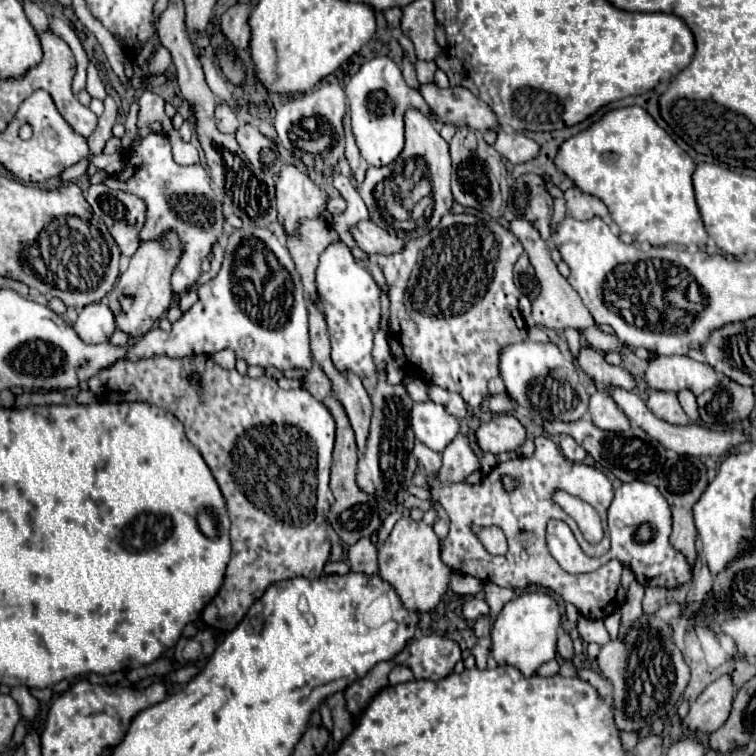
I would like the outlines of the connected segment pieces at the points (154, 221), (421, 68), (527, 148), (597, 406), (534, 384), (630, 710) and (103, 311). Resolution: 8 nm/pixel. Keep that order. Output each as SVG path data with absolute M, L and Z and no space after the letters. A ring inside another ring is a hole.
M136 132L134 140L130 144L130 150L128 150L128 158L124 160L122 172L106 174L104 184L110 186L110 188L128 190L132 194L138 194L146 202L148 212L146 212L146 224L140 232L140 238L144 238L144 240L164 240L164 236L168 232L176 232L176 236L180 238L180 244L182 244L182 254L180 254L180 260L178 260L178 264L172 272L172 290L176 294L182 294L184 290L194 286L200 272L202 272L202 268L200 268L202 260L212 252L214 242L218 242L224 236L224 212L222 212L222 204L220 204L220 200L218 200L218 196L212 188L212 180L210 180L208 170L200 162L190 164L190 166L176 164L174 158L172 158L170 138L164 132L150 132L148 136L140 136ZM118 180L122 182L122 186L116 186Z
M416 62L416 72L418 72L418 80L420 84L428 84L434 80L434 72L436 72L436 64L434 62Z
M498 130L494 148L496 148L504 158L508 158L512 164L520 164L520 162L532 160L532 158L538 154L538 148L540 148L540 146L538 146L534 140L526 138L524 134Z
M594 392L590 396L590 414L592 422L606 432L624 432L624 428L630 428L630 420L606 392Z
M520 342L506 346L500 354L500 374L508 396L530 408L542 420L574 422L588 412L588 392L574 362L564 360L558 346L552 342Z
M642 616L624 640L616 638L602 646L596 660L602 676L614 688L612 710L616 726L626 732L638 732L640 738L658 730L656 726L676 708L690 680L690 670L680 650L668 636L662 636L660 622L652 616Z
M96 302L88 304L80 312L80 318L74 322L74 330L86 344L100 344L108 342L116 330L116 324L110 308L104 302Z

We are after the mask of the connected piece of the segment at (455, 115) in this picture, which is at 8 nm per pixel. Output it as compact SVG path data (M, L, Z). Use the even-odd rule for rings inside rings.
M428 84L420 88L420 92L442 124L456 128L470 126L480 132L486 128L498 130L498 122L492 110L464 86L438 88L436 84Z

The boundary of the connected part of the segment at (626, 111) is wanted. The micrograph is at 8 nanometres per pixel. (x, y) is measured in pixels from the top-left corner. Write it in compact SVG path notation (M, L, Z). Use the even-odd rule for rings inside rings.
M640 106L616 108L608 110L598 122L590 124L580 134L564 140L554 156L556 168L566 174L576 188L588 192L602 200L612 220L618 224L620 232L630 234L638 242L650 244L698 244L704 246L708 242L708 234L700 220L700 212L694 200L692 188L692 158L648 116L648 112Z

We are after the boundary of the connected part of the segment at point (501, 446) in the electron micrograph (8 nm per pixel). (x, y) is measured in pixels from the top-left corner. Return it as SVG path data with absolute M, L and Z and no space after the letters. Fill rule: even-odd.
M496 414L476 428L478 446L492 454L518 450L524 438L526 430L512 414Z

